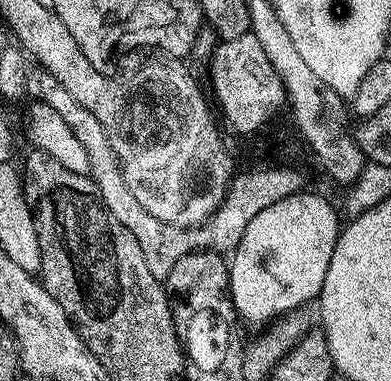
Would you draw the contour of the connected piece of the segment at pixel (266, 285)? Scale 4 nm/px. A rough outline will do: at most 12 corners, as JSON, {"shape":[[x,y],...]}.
{"shape":[[311,189],[262,209],[230,255],[235,314],[311,304],[341,230]]}

